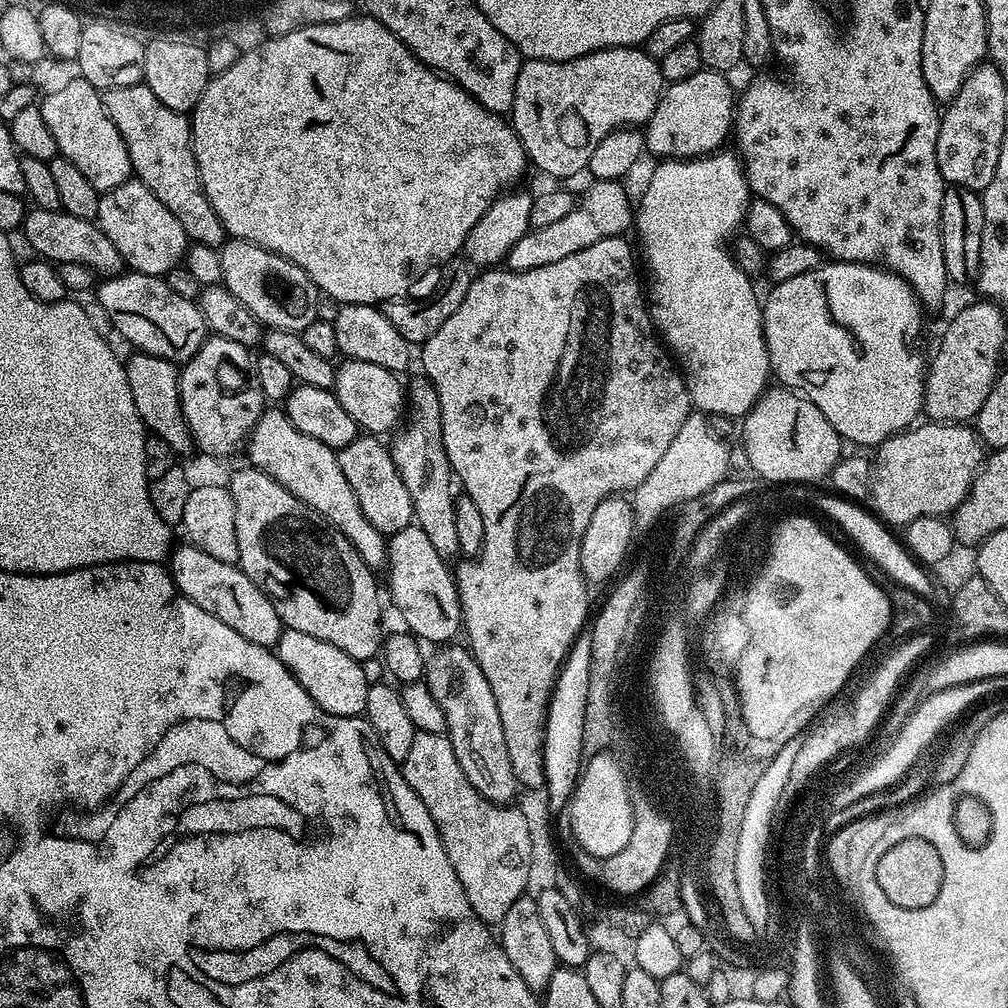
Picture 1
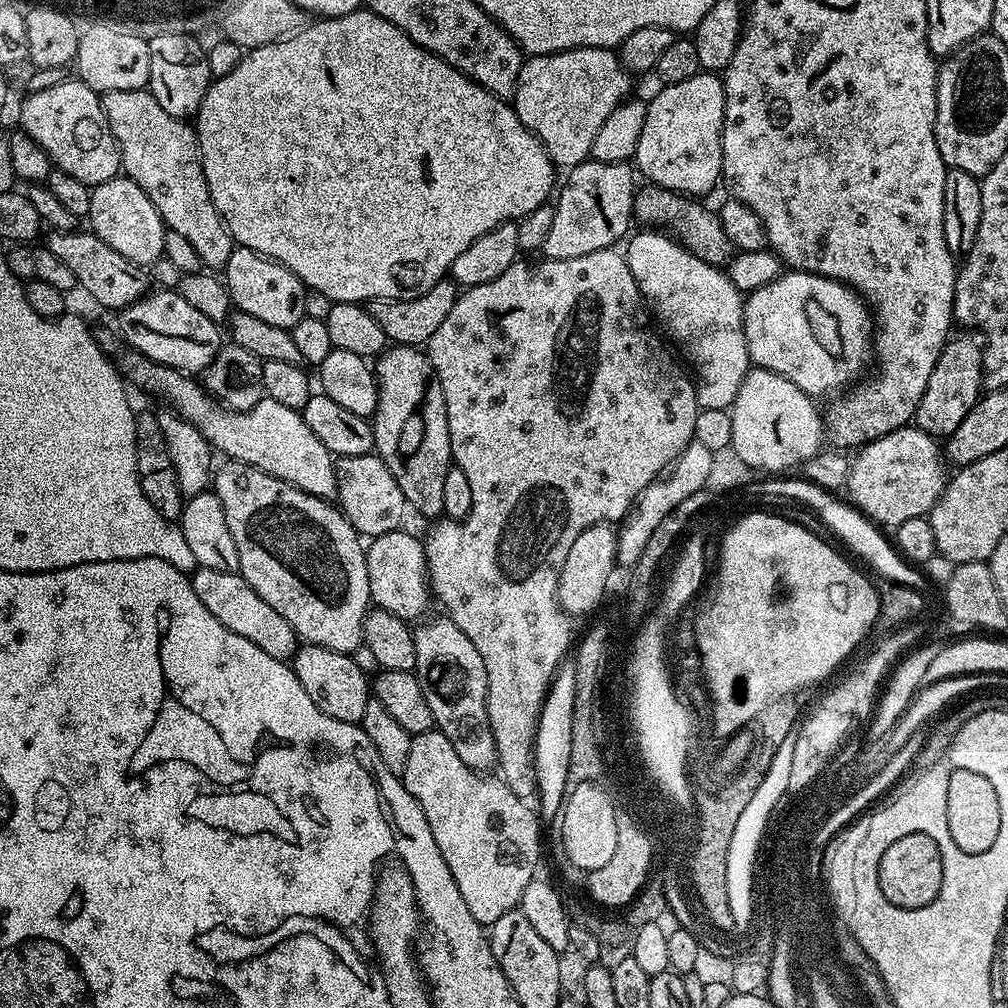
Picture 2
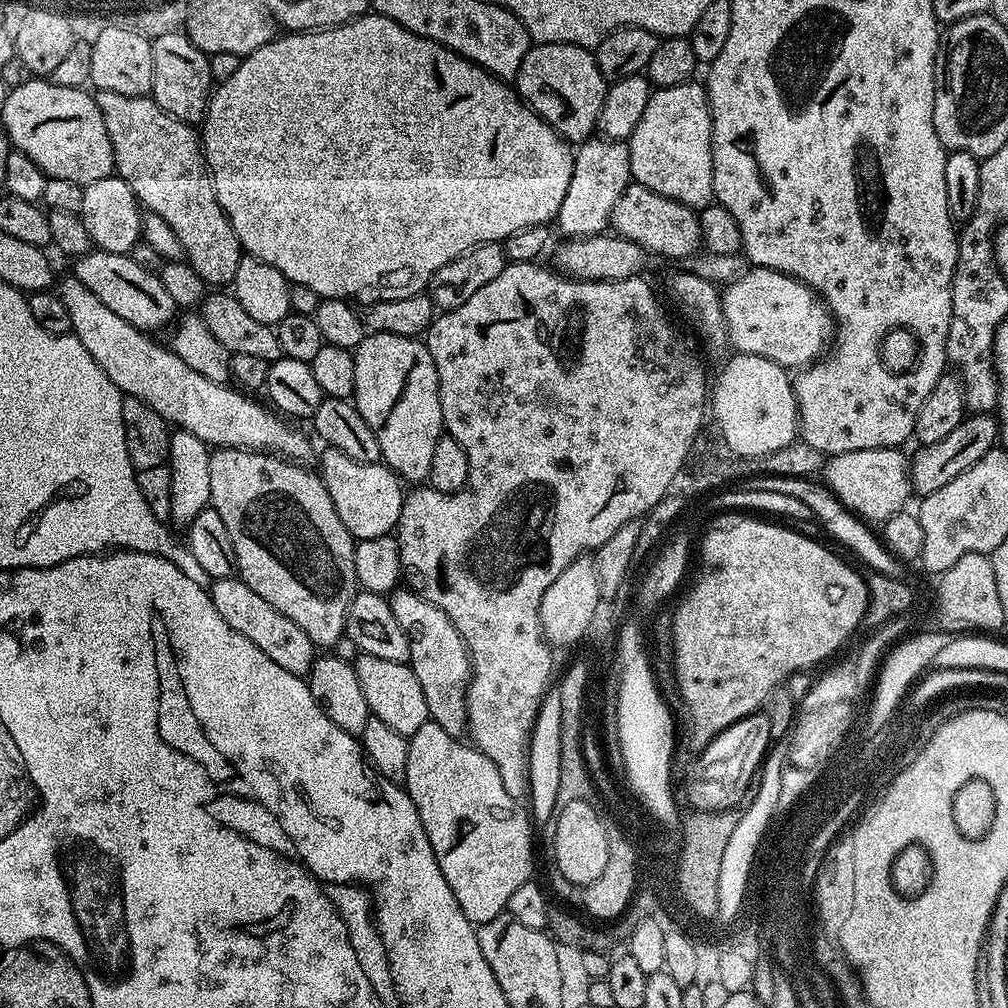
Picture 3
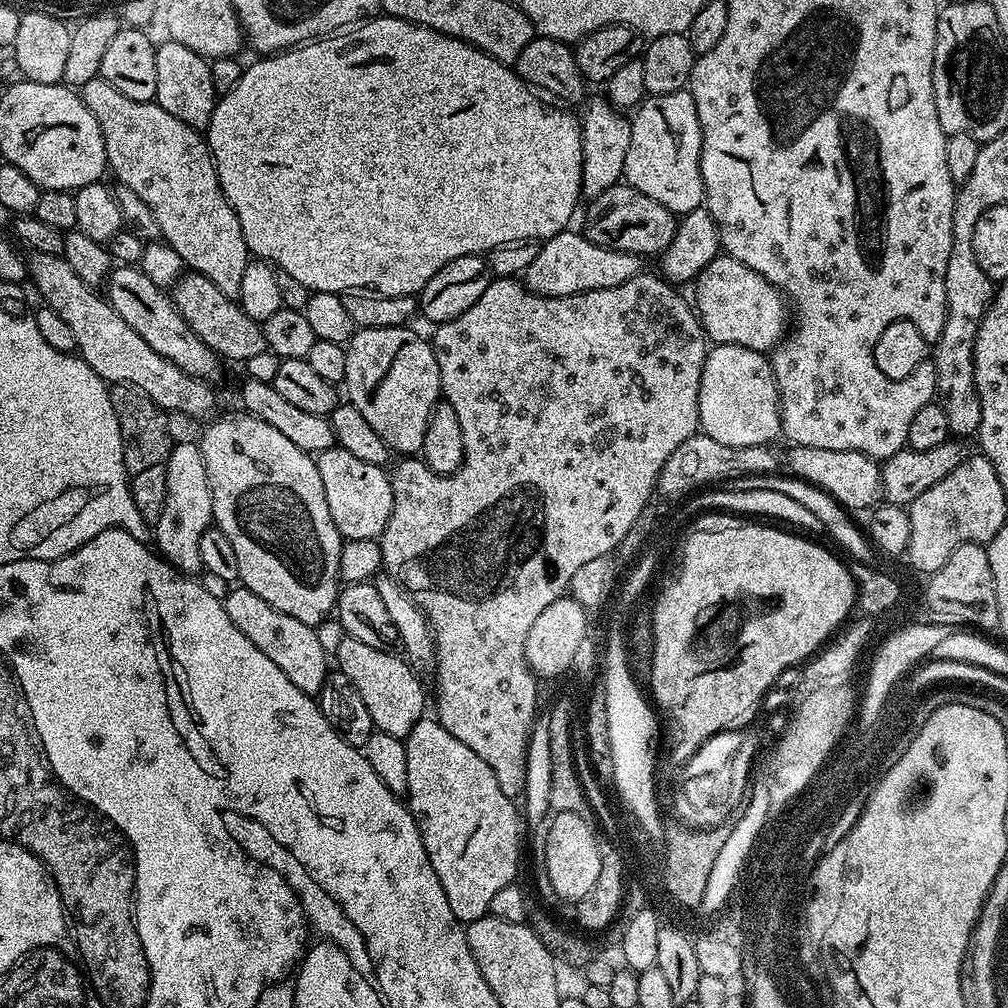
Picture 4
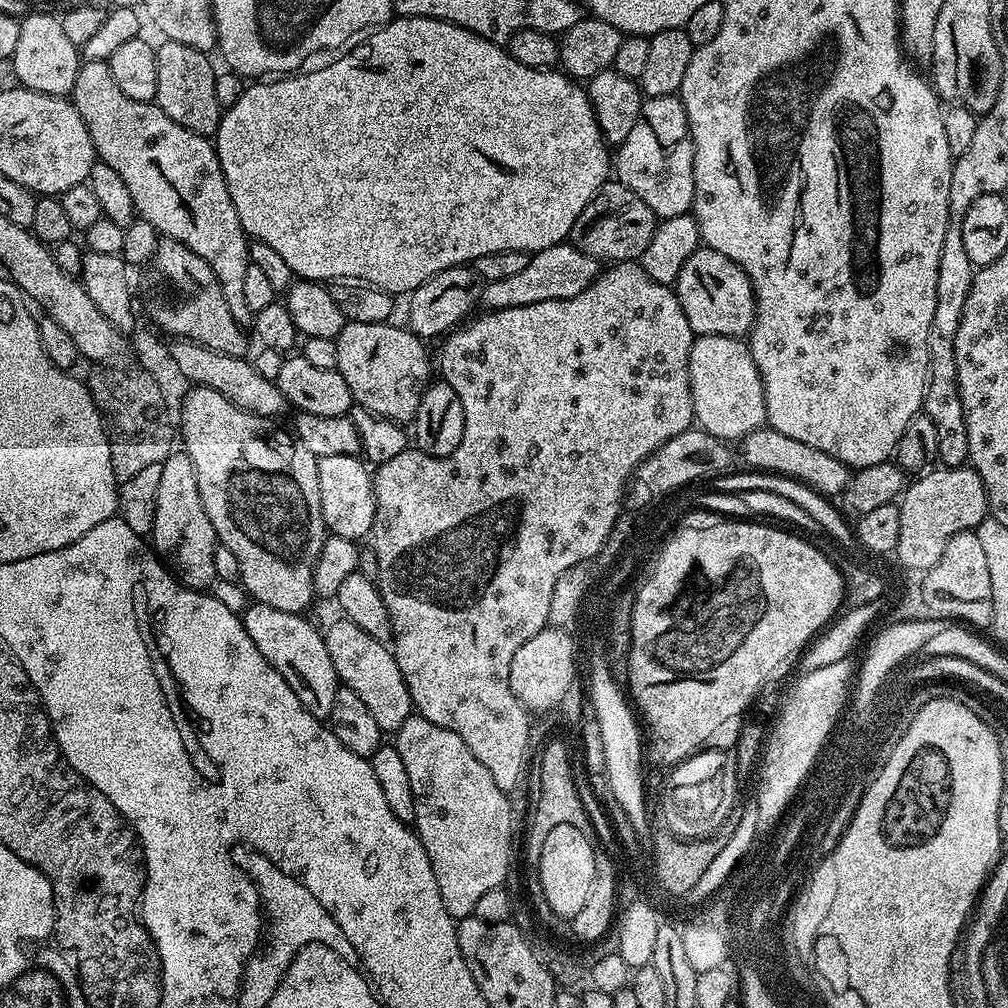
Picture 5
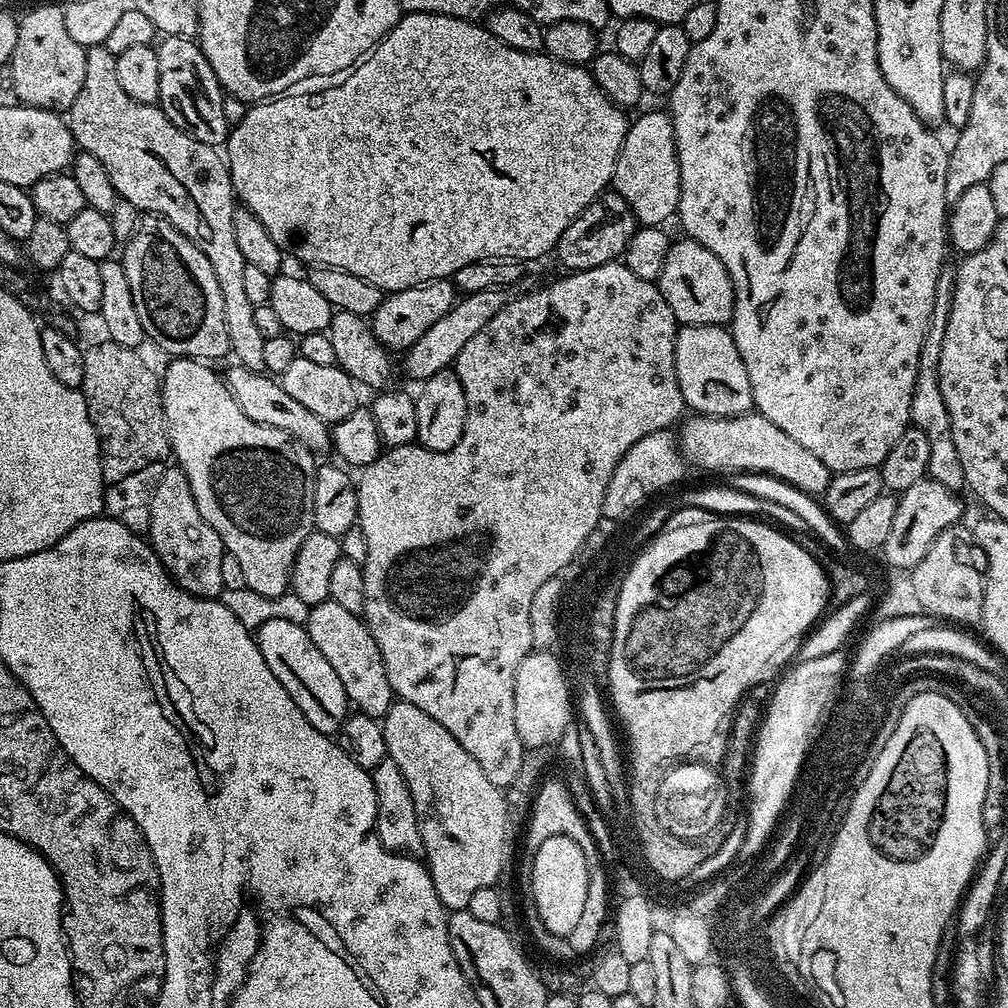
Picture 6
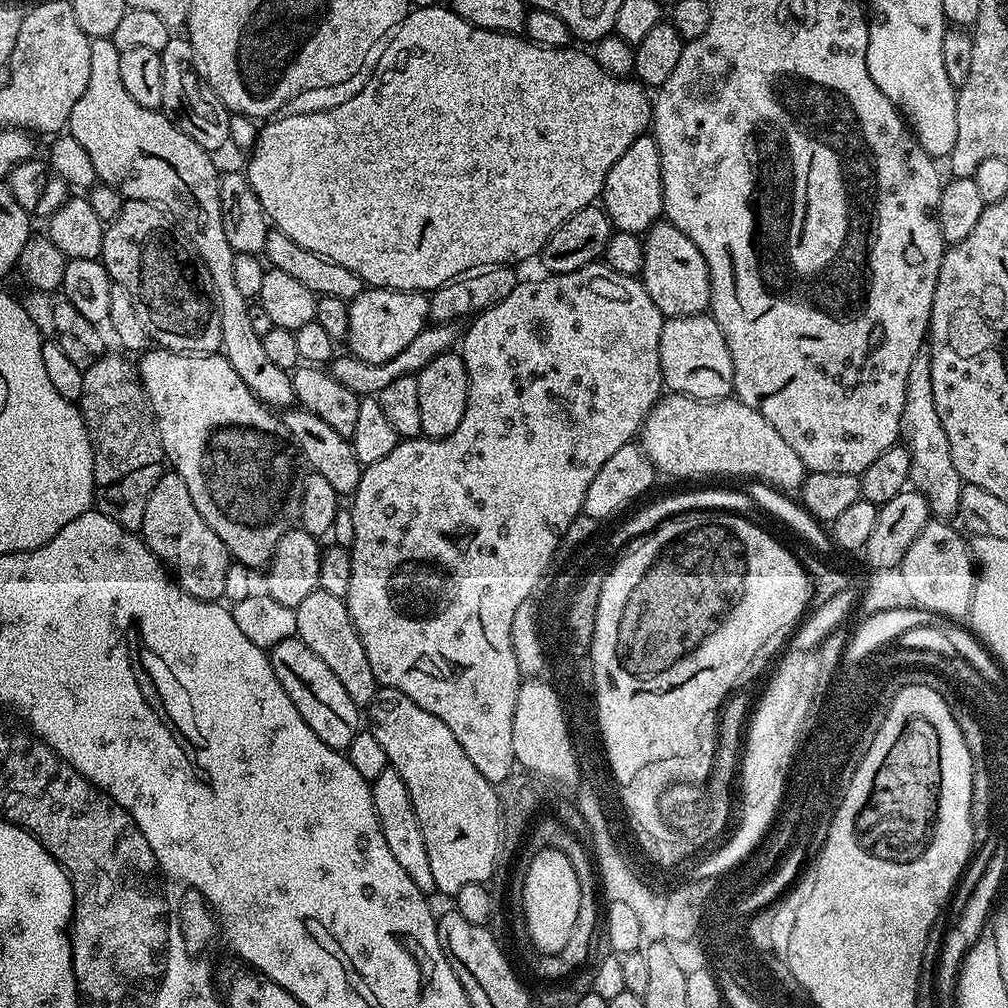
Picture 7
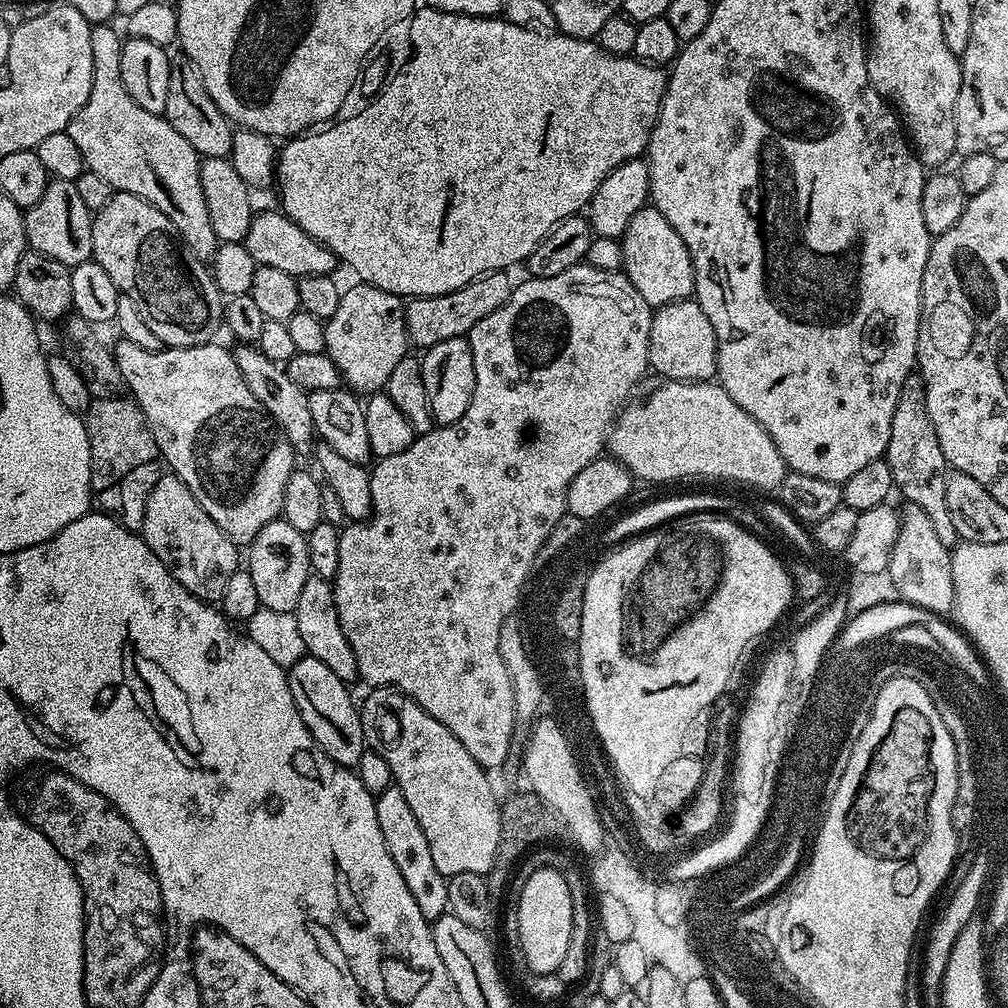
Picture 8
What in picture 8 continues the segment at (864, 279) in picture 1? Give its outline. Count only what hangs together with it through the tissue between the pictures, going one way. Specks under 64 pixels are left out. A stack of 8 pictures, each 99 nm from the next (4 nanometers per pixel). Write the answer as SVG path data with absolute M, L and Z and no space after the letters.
M646 206L634 214L620 240L620 249L624 259L624 275L653 310L663 304L673 304L675 300L689 299L695 293L690 250L686 250L686 242L678 238L678 230L674 230L674 226L662 218L657 208Z

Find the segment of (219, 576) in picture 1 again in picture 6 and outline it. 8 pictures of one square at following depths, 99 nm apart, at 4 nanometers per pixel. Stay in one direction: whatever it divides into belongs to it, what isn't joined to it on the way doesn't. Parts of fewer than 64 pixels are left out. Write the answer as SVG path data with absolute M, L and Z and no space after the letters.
M272 618L254 632L256 645L266 658L266 666L282 682L282 686L294 698L298 710L314 726L314 730L329 734L339 733L345 718L350 714L350 701L337 672L326 662L326 658L314 646L307 627L303 623L287 621L286 618Z

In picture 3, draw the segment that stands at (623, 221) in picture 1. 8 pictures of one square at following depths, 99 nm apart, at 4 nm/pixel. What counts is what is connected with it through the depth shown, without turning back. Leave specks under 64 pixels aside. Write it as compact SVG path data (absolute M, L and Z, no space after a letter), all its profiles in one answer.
M589 138L575 149L572 161L574 170L570 174L570 187L566 189L566 198L562 198L555 227L560 227L568 238L601 235L609 227L614 204L633 183L630 150L622 140Z

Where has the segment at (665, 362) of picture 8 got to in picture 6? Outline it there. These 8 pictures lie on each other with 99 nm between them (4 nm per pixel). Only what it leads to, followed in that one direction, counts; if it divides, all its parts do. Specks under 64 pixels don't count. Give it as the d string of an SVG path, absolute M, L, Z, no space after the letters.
M718 324L683 325L676 334L674 366L684 403L693 413L701 416L742 416L753 411L750 378L746 378L746 366L727 327Z

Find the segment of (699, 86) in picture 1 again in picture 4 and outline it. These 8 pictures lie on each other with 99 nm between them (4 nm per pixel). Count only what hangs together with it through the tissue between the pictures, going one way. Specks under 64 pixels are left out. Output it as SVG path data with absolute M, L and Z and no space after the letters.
M685 90L674 94L648 96L640 101L631 117L630 150L626 150L623 179L634 190L654 198L666 210L684 216L704 202L702 182L702 130L692 93Z

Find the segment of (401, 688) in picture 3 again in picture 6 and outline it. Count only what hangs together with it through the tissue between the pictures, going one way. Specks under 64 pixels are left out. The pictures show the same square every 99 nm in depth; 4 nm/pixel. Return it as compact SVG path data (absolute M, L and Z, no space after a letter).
M326 599L321 604L309 607L306 627L314 646L330 662L331 668L342 681L342 690L346 690L351 707L370 718L383 721L385 714L394 703L394 693L390 678L386 678L386 662L378 650L378 642L370 634L367 624L360 616L350 614L338 602Z

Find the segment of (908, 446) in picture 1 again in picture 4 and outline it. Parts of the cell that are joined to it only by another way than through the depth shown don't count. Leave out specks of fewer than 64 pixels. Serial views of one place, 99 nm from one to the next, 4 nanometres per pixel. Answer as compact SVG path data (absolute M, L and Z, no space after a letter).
M795 445L786 456L786 468L798 480L804 480L833 496L845 509L864 508L868 510L877 503L881 495L880 464L861 452L850 450L818 450L814 446Z

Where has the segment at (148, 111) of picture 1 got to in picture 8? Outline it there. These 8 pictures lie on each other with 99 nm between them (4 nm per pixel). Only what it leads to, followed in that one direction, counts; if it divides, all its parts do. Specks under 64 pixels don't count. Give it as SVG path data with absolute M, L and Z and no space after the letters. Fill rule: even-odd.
M97 23L90 34L90 58L94 58L90 98L86 106L74 114L66 131L78 150L82 150L85 169L99 174L117 192L140 196L150 202L178 230L192 253L200 260L211 261L218 247L214 226L210 226L210 210L206 210L206 194L202 194L201 156L170 126L163 115L147 112L130 98L126 82L122 82L122 50L124 40L111 23ZM248 342L241 343L239 347L240 349L235 349L234 352L236 365L246 386L250 386L250 394L254 394L254 398L258 398L258 402L262 402L262 406L272 415L276 425L284 431L297 457L311 457L314 452L312 440L314 441L316 436L316 427L314 418L310 418L308 392L294 382L285 365L276 364L270 358L266 358L266 354L262 354L260 348Z

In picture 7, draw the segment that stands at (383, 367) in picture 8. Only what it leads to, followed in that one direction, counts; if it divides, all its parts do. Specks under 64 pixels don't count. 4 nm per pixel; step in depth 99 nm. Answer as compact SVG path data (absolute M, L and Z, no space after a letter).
M365 287L364 291L353 298L348 305L347 351L366 363L386 363L396 354L401 354L429 323L428 301L429 297L422 292L399 292L393 288Z

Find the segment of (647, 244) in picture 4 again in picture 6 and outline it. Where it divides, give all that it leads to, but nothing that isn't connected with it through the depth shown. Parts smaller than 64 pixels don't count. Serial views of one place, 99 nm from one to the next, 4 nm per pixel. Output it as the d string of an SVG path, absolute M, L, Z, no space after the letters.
M614 190L605 191L602 198L598 198L590 206L586 206L586 210L582 210L582 214L578 214L578 218L574 218L574 222L570 222L570 226L566 226L566 230L562 230L562 238L558 238L554 256L560 259L561 266L568 272L581 272L590 270L594 266L619 261L637 227L636 215L630 210L630 206L626 206L626 200Z

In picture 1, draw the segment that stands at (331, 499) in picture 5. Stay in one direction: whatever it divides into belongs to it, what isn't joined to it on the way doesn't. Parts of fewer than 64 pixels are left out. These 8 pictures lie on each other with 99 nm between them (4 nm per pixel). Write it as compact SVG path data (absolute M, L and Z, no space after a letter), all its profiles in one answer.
M372 434L357 435L354 442L338 449L336 457L346 482L350 482L350 490L354 490L354 498L358 500L362 514L366 516L366 522L370 522L374 530L387 538L413 523L414 517L410 494L402 482L402 474L398 474L398 466L394 466L389 445L380 440L383 439Z

